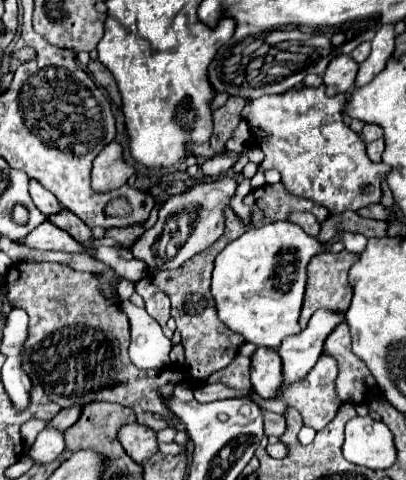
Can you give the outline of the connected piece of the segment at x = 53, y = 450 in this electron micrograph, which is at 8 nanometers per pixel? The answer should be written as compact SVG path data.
M44 428L32 444L28 456L40 464L52 462L64 452L64 446L64 432L58 432L58 428Z

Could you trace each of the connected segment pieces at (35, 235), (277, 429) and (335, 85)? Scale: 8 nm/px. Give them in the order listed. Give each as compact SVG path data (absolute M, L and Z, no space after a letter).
M48 220L40 224L30 236L26 236L24 244L36 250L58 250L67 253L86 251L86 248L76 242L68 232L62 232L58 226L50 224Z
M264 410L262 416L264 416L264 432L266 432L266 436L280 438L284 434L284 430L286 430L284 416L282 414L274 414L274 412L268 412L268 410Z
M336 56L324 72L324 86L328 96L346 94L354 86L358 64L350 56Z

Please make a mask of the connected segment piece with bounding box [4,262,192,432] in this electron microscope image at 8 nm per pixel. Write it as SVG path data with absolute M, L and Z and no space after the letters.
M16 262L16 264L10 266L10 270L8 270L4 282L6 282L6 298L8 298L8 302L10 302L10 304L20 304L20 306L26 310L26 314L30 316L30 336L28 336L28 340L26 340L26 344L24 344L24 370L28 372L28 376L30 376L30 380L32 380L34 384L40 384L40 386L44 388L44 392L50 396L52 402L60 404L62 408L68 408L68 406L74 406L74 404L88 404L88 402L96 402L96 400L118 402L118 404L128 406L128 408L132 408L132 410L136 412L138 424L144 424L144 426L148 426L148 428L152 428L152 430L156 430L156 432L168 428L168 420L156 420L154 414L162 414L164 418L174 416L174 414L166 408L164 400L166 400L168 396L172 396L172 390L174 390L182 380L192 380L192 378L188 376L186 370L184 370L184 374L182 374L180 370L172 370L172 368L170 368L170 370L140 370L140 368L136 368L136 366L130 362L130 358L128 358L128 344L130 344L128 318L126 318L126 314L120 310L118 304L114 304L112 300L106 300L106 298L100 294L100 290L98 290L98 278L96 278L94 274L90 274L90 272L76 272L76 270L72 270L70 266L64 266L64 264L60 264L60 262Z

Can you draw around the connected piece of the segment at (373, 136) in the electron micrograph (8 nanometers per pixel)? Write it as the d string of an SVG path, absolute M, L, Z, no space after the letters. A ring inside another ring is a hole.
M364 124L364 130L362 130L362 138L366 144L382 138L382 128L380 126L374 126L374 124Z

